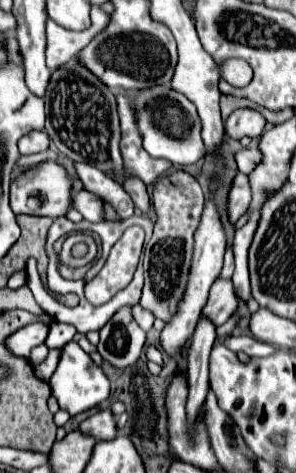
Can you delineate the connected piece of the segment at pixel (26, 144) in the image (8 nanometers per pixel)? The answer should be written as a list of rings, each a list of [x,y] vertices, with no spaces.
[[[31,131],[27,133],[25,137],[21,137],[19,141],[19,151],[21,155],[31,155],[31,153],[39,153],[39,151],[45,151],[49,149],[49,137],[47,137],[47,131]]]

